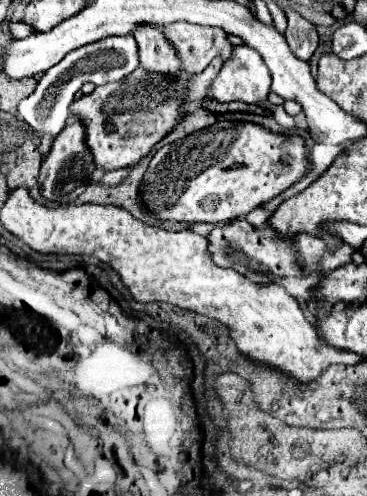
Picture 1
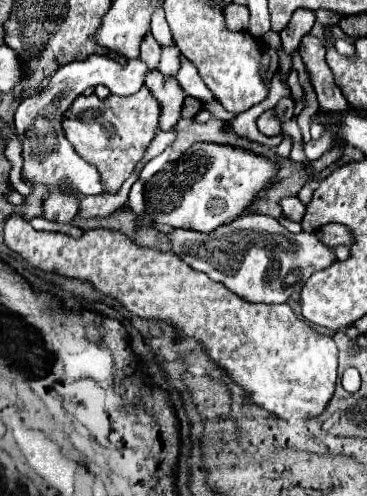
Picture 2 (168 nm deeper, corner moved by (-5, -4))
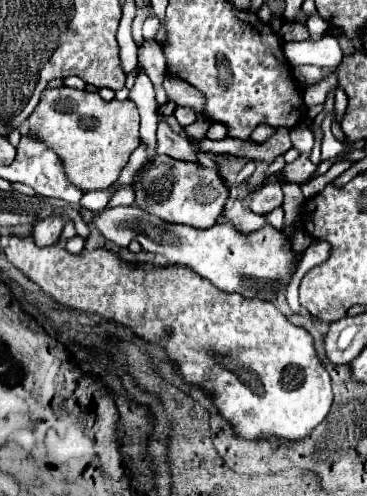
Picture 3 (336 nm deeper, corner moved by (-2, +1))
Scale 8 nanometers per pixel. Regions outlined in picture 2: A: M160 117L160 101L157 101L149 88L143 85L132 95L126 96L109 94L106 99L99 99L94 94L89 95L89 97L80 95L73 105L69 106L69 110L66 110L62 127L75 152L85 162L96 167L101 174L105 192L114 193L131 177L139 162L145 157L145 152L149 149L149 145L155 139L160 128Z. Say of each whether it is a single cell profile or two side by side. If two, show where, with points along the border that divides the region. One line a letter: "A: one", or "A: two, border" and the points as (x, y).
A: one

